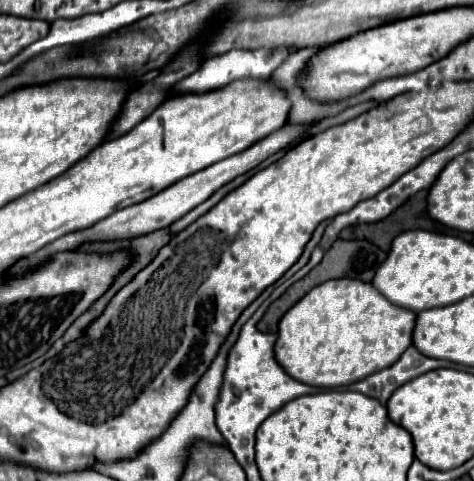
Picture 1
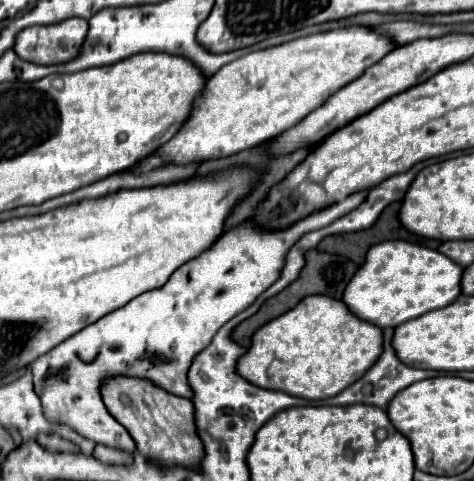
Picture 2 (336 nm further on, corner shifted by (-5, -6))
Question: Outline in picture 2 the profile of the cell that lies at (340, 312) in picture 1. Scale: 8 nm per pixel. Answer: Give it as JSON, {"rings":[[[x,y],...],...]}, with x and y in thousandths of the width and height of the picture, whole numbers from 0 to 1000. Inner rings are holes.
{"rings":[[[648,615],[622,640],[555,674],[555,682],[534,694],[525,728],[500,753],[500,773],[508,786],[534,794],[534,802],[559,811],[589,811],[648,832],[686,832],[728,811],[736,798],[757,790],[774,765],[783,765],[795,740],[804,740],[804,711],[804,682],[741,653],[719,624],[694,615]]]}

